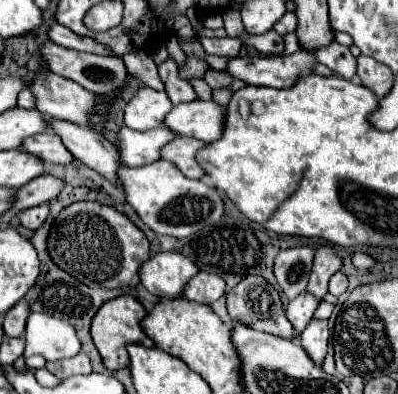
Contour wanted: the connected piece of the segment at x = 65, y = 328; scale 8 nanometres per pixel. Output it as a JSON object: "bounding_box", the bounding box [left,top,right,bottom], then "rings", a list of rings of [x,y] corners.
{"bounding_box":[25,313,81,361],"rings":[[[43,313],[29,315],[25,343],[25,359],[31,355],[43,355],[47,361],[59,361],[75,357],[81,351],[75,329],[67,321]]]}

